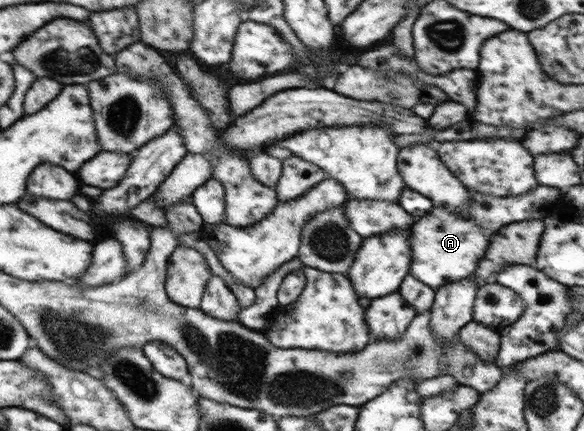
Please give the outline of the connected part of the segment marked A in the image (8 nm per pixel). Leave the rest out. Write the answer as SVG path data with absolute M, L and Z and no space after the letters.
M540 186L534 192L528 192L524 196L490 196L489 194L470 191L471 197L473 198L472 205L470 205L470 209L466 209L462 213L452 213L448 209L434 207L432 212L417 218L411 226L409 238L411 263L409 264L409 274L434 290L446 283L469 277L474 274L480 260L485 255L491 236L501 226L512 224L514 220L530 220L530 218L546 219L549 213L553 213L552 208L548 212L548 206L554 204L554 202L559 202L558 198L562 196L563 191L560 188L544 188L544 186Z

